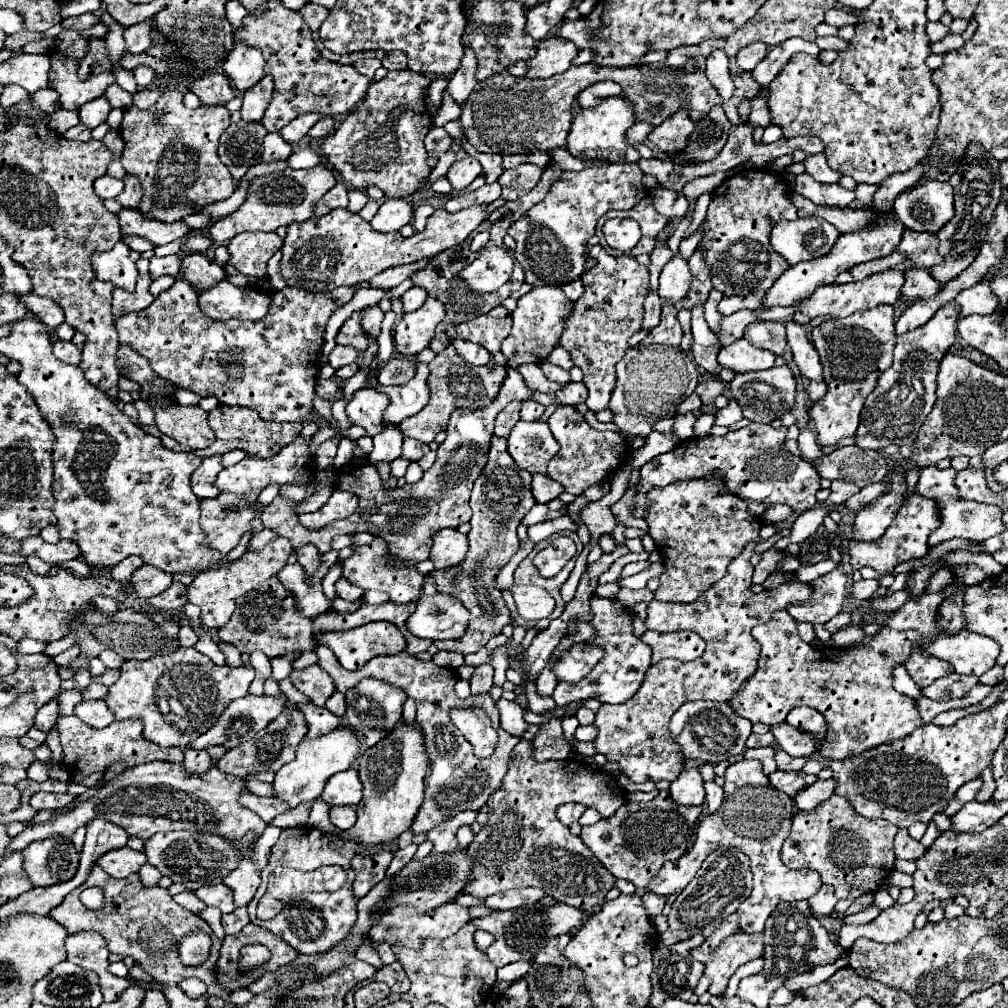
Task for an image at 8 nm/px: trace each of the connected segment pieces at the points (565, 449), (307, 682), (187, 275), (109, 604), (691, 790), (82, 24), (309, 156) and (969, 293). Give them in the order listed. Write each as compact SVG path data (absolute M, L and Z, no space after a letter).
M558 407L548 419L550 431L560 443L560 451L552 457L548 465L548 477L564 485L566 493L582 495L596 483L602 483L608 475L612 475L626 457L626 441L616 431L596 431L586 423L586 419L574 407Z
M310 665L302 671L292 671L290 681L298 691L302 691L314 705L324 707L328 697L336 691L332 679L318 665Z
M192 253L182 259L182 277L198 291L204 293L206 289L218 285L226 279L226 273L220 265L216 265L204 253Z
M98 595L98 597L94 599L94 607L96 607L98 611L102 611L102 613L114 613L114 611L118 609L116 601L110 599L110 597L104 597L104 595Z
M696 767L684 769L676 781L670 785L670 795L680 805L702 805L704 803L704 787L702 775Z
M84 13L84 15L68 17L68 19L64 19L64 21L62 21L62 25L64 25L66 29L82 29L82 31L86 31L86 29L94 27L96 23L98 23L98 17L96 17L94 13Z
M298 149L288 159L288 165L292 169L310 169L310 167L316 167L320 163L322 163L322 155L314 153L312 149Z
M978 283L974 287L960 291L954 301L960 305L960 317L972 315L972 313L978 313L978 315L994 313L998 305L998 297L992 293L988 283Z

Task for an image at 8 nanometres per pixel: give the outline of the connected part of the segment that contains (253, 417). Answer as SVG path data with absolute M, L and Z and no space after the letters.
M218 405L218 409L210 411L208 415L208 423L216 433L216 441L202 449L202 451L194 451L198 457L210 457L216 453L226 453L232 449L244 449L250 457L272 457L276 455L284 445L292 443L300 431L302 425L300 423L274 423L274 421L262 421L258 417L258 413L254 413L254 409L242 409L242 407L226 407L226 405Z

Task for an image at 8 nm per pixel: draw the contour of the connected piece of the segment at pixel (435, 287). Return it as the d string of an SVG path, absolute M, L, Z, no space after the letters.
M466 239L462 245L456 245L454 249L446 249L444 253L436 255L434 259L430 259L430 263L428 263L424 269L416 271L416 273L410 277L416 287L426 289L426 293L428 293L430 297L438 297L438 299L446 305L446 317L438 323L436 335L434 335L434 339L430 341L430 349L436 351L436 353L440 353L442 349L446 349L446 347L450 345L450 339L446 337L446 329L448 329L448 327L458 325L458 323L462 323L462 321L468 321L468 319L476 317L478 313L486 313L486 311L498 307L506 297L510 297L512 291L520 289L520 285L524 283L524 273L522 273L520 265L516 265L514 271L512 271L510 281L508 281L506 285L502 285L500 289L496 289L496 291L492 291L492 293L482 293L480 297L466 295L466 293L472 293L472 291L468 291L468 287L460 281L458 271L460 271L462 267L466 267L468 263L472 263L472 253L470 253L470 249L468 249L468 245L470 245L470 239Z

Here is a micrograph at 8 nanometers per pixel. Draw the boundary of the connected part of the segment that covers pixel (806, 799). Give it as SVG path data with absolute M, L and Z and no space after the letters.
M818 779L814 785L806 787L802 793L798 793L798 797L794 797L794 803L800 811L810 811L818 803L826 801L834 793L834 787L836 787L836 783L832 779L828 779L828 781Z

